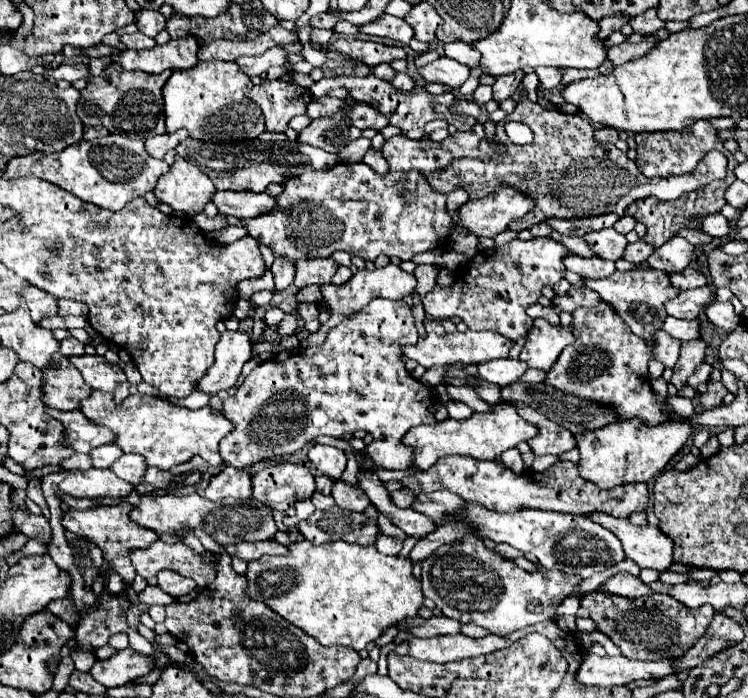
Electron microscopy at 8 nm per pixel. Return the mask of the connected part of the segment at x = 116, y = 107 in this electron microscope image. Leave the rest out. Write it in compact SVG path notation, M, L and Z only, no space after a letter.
M108 64L100 76L90 78L88 86L80 92L78 100L78 116L86 126L104 126L110 134L124 134L128 138L146 140L150 136L158 136L166 132L164 124L164 100L162 86L170 78L172 70L164 70L162 74L146 74L146 72L128 72L120 64Z

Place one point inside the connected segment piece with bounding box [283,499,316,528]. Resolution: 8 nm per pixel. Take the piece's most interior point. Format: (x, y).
(305, 508)

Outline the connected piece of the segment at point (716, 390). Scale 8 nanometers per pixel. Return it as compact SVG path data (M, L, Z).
M710 382L708 384L708 390L704 394L700 394L700 404L702 408L710 410L710 408L716 408L722 404L722 398L728 390L722 386L722 382Z

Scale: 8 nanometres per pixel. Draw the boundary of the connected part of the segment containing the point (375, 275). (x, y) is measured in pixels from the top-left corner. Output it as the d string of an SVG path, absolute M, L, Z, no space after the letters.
M388 264L384 268L374 268L374 270L356 270L356 274L346 282L346 284L326 284L320 288L322 298L316 302L320 308L326 308L330 312L330 320L321 324L320 328L309 335L307 339L301 340L300 346L312 347L320 346L326 339L330 328L334 328L340 320L344 320L348 314L362 310L372 298L388 298L388 300L402 300L406 294L410 294L416 286L416 278L408 272L404 272L400 266Z

